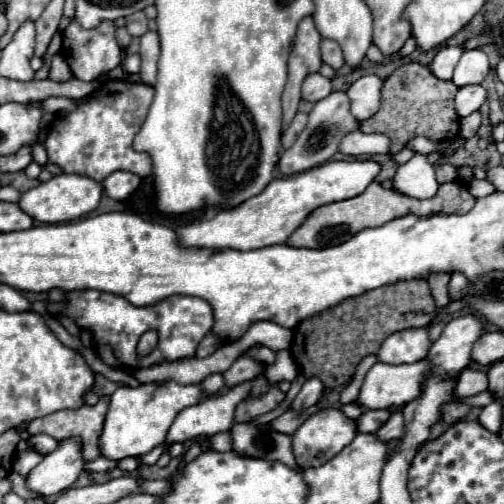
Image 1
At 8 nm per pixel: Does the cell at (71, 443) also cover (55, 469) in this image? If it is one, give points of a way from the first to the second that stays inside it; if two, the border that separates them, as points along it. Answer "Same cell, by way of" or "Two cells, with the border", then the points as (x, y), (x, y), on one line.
Same cell, by way of (61, 457)

